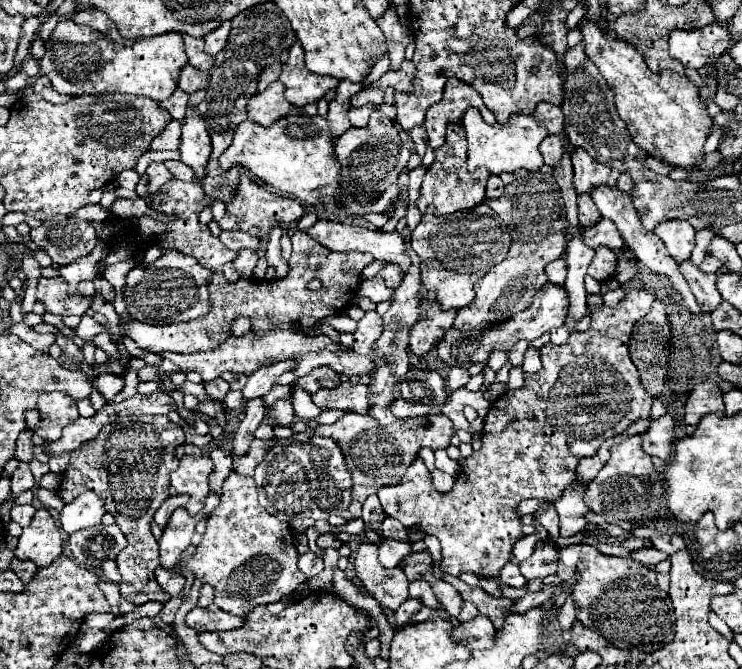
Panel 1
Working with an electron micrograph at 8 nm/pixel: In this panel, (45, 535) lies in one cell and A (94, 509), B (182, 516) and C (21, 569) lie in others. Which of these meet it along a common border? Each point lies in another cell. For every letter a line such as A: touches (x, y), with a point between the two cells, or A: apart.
A: touches (62, 531)
B: apart
C: touches (34, 563)

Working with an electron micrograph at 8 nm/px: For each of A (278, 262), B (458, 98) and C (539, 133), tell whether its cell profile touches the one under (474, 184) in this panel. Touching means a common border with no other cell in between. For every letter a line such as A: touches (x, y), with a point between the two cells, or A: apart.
A: apart
B: touches (445, 132)
C: touches (467, 153)

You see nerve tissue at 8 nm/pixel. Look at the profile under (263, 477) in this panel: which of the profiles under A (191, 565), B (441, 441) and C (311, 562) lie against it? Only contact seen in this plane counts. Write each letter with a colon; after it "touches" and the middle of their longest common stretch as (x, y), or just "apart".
A: touches (265, 508)
B: touches (344, 458)
C: apart

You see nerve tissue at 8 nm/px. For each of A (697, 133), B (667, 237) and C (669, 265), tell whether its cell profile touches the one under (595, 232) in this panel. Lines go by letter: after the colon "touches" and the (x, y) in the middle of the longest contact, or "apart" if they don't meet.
A: apart
B: apart
C: touches (616, 228)

